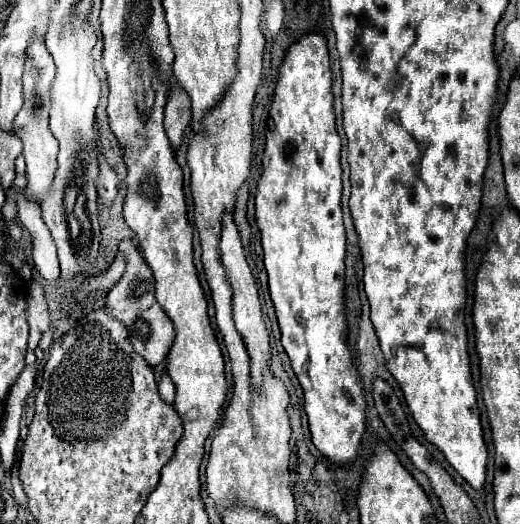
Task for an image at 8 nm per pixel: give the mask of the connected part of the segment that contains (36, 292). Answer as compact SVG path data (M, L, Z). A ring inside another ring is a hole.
M31 281L29 301L31 301L31 305L27 305L29 327L31 327L29 349L35 351L41 335L49 329L49 311L47 311L47 303L45 303L45 297L43 297L43 287L37 281Z

